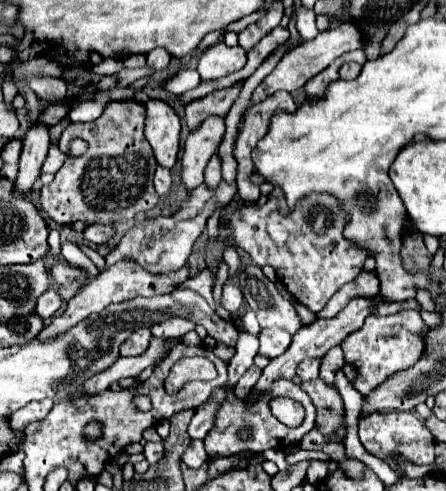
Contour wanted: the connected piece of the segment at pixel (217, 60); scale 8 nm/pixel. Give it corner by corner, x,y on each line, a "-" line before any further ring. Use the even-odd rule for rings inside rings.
219,42
201,54
197,72
199,72
201,80
217,80
221,76
241,70
245,66
245,62
247,62
247,52
241,46
229,48
227,44

